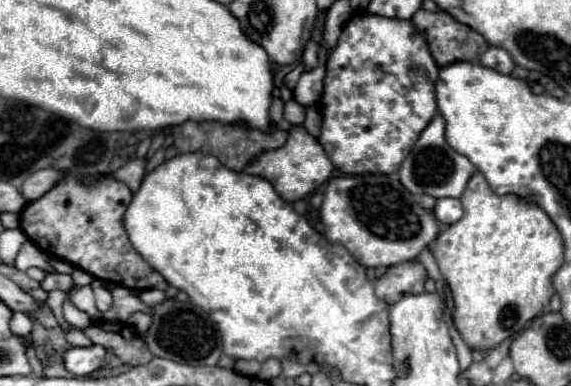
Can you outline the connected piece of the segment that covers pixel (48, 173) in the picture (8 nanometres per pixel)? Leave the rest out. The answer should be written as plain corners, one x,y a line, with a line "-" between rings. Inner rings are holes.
40,169
36,173
32,173
24,185
22,185
22,195
24,199
30,203
30,201
36,201
40,199
44,193
48,193
56,183
60,183
64,179
64,173
58,171
58,169

